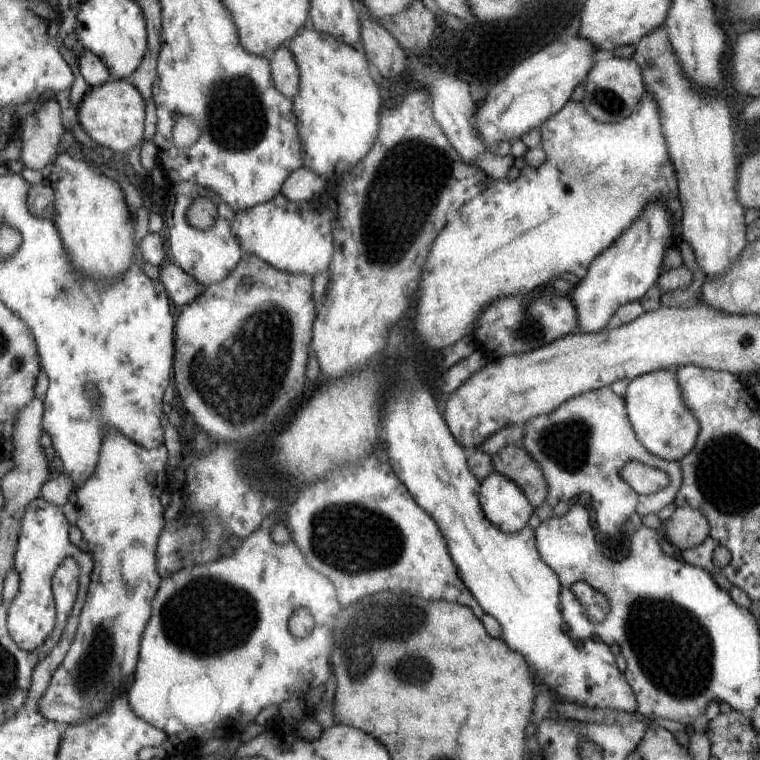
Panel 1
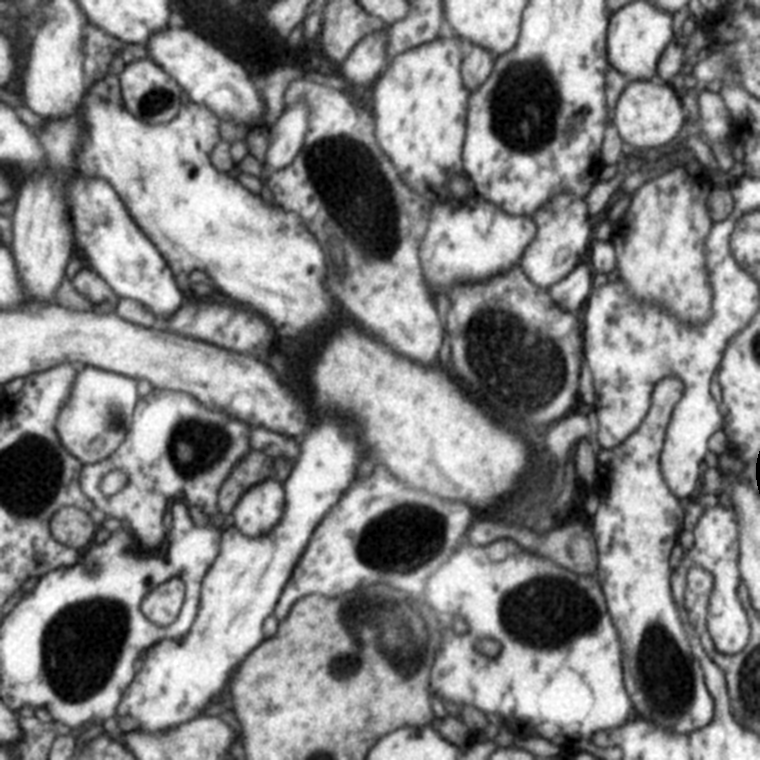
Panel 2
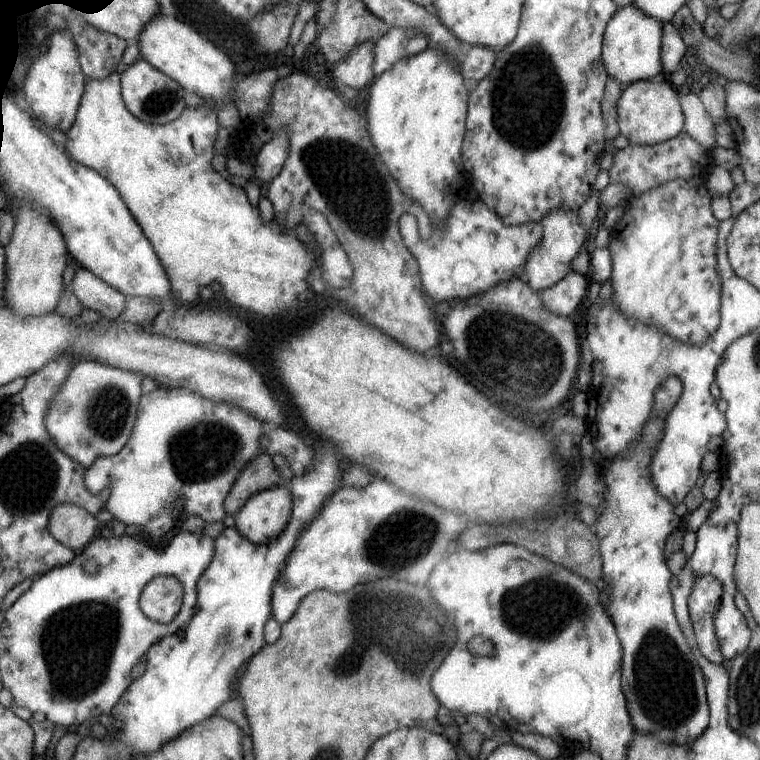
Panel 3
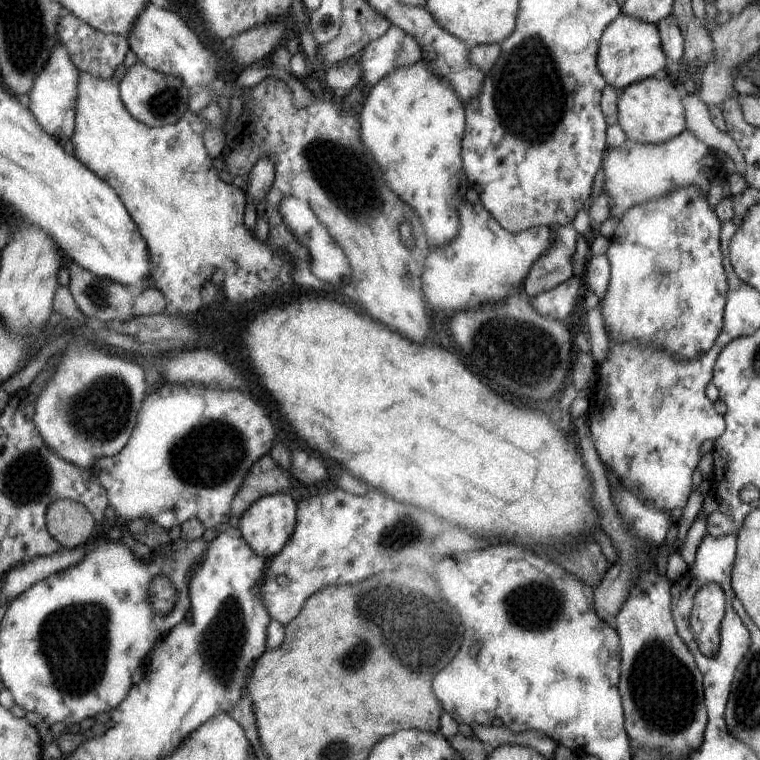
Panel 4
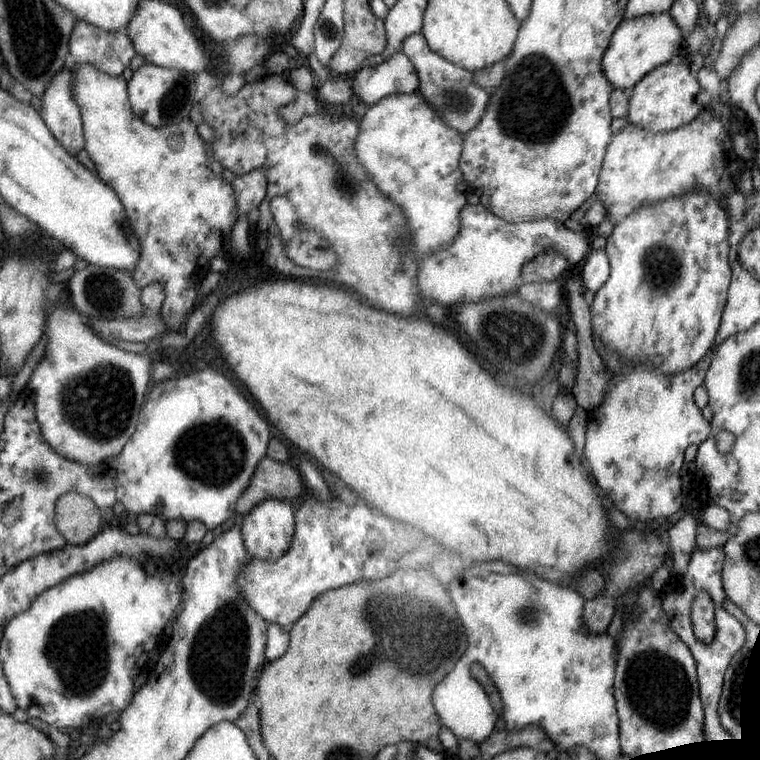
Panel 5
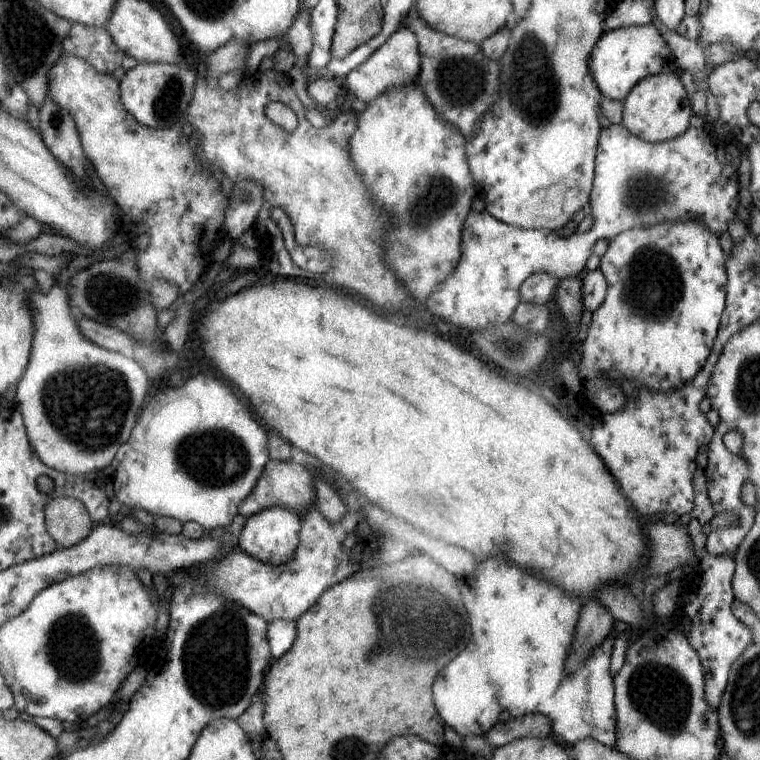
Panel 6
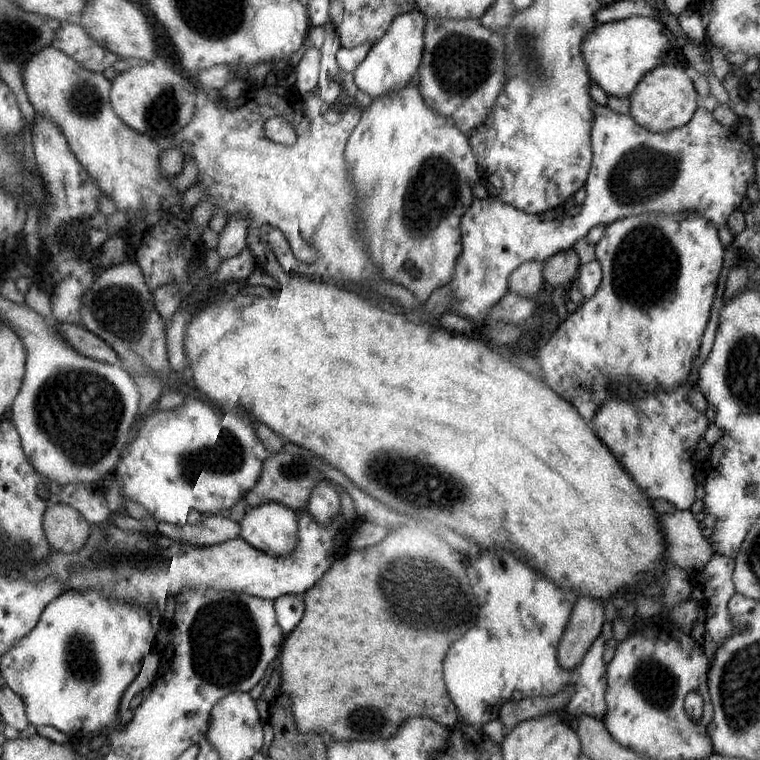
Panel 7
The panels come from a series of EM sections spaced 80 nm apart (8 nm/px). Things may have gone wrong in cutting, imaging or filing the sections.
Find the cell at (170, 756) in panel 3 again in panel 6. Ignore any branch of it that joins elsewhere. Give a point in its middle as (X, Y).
(221, 758)

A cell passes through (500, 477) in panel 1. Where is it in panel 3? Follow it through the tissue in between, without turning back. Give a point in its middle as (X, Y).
(264, 518)

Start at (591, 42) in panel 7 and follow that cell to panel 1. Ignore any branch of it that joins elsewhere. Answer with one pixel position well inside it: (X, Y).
(110, 25)

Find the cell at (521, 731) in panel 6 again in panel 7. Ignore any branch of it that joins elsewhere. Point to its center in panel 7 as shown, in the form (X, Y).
(509, 716)

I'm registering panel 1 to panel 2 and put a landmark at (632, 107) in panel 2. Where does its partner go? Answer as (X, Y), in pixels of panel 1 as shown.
(127, 107)

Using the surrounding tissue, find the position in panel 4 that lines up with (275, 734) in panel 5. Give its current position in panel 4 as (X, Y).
(276, 728)

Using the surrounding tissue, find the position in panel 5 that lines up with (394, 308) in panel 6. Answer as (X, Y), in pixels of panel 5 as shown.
(387, 294)

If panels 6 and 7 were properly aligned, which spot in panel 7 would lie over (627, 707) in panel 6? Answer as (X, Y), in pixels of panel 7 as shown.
(623, 692)

